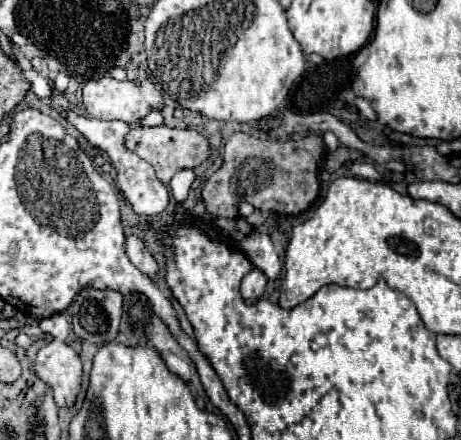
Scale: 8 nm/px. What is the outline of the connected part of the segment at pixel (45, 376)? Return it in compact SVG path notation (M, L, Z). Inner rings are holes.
M51 341L41 347L35 359L37 377L53 391L59 407L71 407L81 389L81 359L63 341Z

